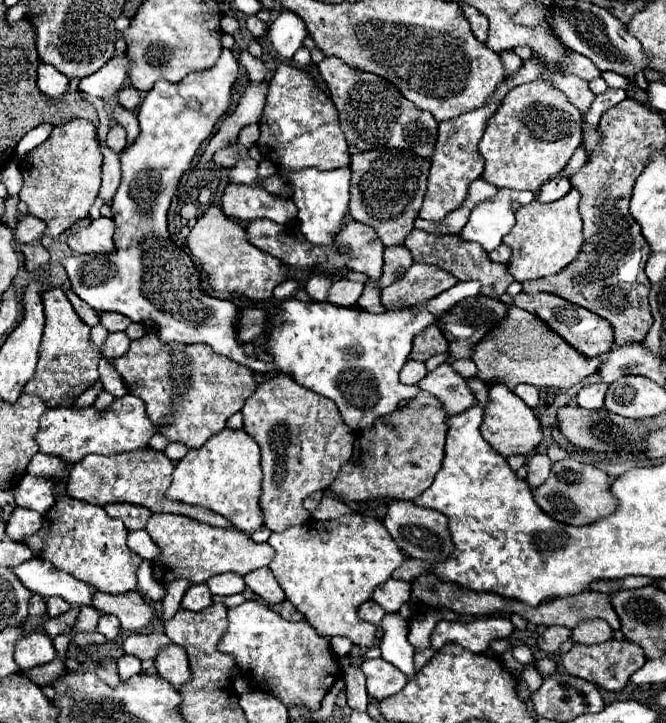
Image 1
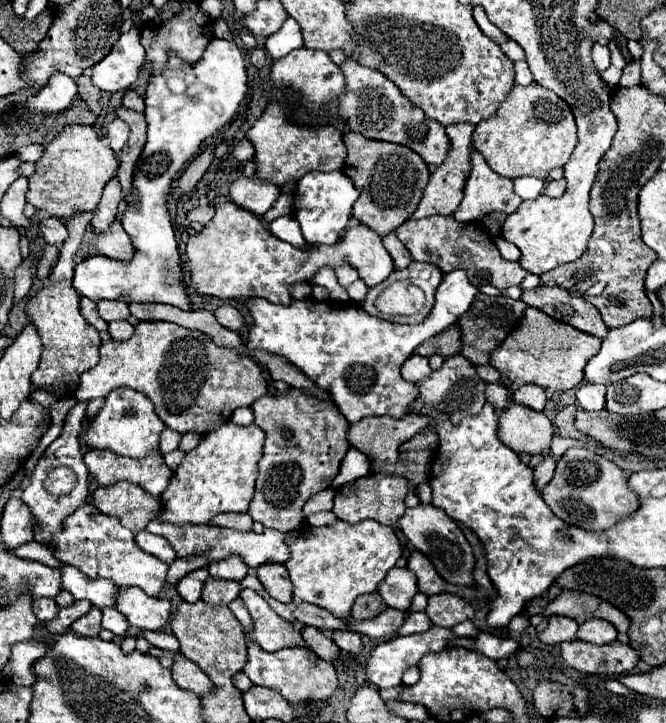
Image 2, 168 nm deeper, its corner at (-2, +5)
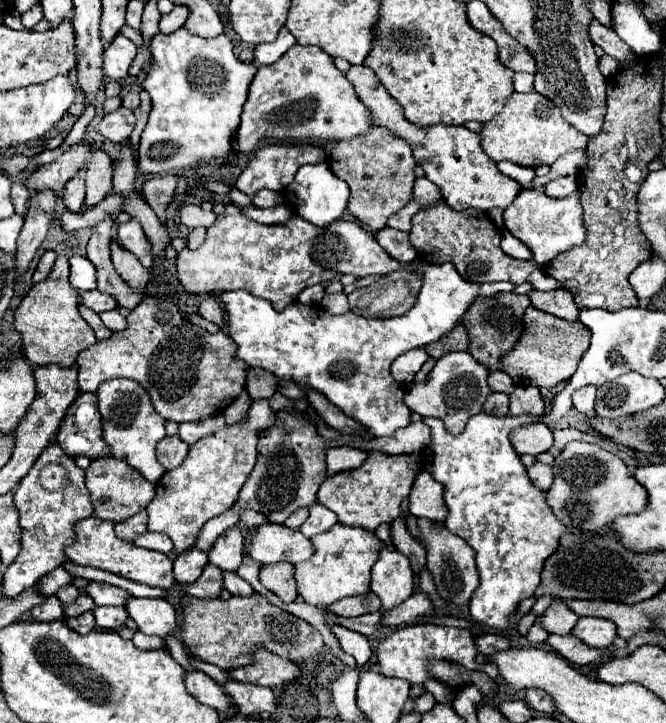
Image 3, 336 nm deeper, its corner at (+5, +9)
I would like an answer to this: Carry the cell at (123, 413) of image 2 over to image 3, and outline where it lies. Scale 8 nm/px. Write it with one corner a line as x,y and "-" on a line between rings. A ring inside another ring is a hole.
116,378
116,380
102,382
96,396
100,402
104,440
110,444
112,456
136,468
146,480
158,482
166,470
156,460
154,448
166,436
166,432
164,432
164,418
154,410
150,402
150,394
136,380

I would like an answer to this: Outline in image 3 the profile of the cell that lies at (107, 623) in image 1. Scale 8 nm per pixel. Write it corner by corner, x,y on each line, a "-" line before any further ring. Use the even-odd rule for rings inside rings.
120,606
94,608
94,616
96,616
96,626
104,628
104,630
118,630
120,626
124,626
124,622
128,618
126,610

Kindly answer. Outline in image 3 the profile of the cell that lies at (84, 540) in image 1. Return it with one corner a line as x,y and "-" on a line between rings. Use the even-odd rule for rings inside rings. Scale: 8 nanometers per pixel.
94,516
76,524
76,542
72,546
68,546
66,554
68,554
68,560
78,566
92,566
92,568
108,570
108,572
130,578
140,584
170,588
176,582
174,572
172,572
172,560
166,554
154,552
154,550
144,550
130,542
118,540
114,534
114,524
98,520

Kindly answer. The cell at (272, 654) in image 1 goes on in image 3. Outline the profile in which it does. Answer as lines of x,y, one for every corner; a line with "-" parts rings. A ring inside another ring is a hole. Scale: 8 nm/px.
224,572
224,588
234,596
248,596
254,592
252,586
246,580
242,580
236,572

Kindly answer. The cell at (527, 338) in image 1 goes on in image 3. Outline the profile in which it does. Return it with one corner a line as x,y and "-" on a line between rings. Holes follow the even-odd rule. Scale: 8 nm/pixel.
528,308
524,314
526,332
520,336
520,342
512,352
504,356
504,372
514,378
514,384
532,384
538,388
554,388
560,382
566,382
590,346
588,328
580,322
568,322
552,314
540,312
538,308

